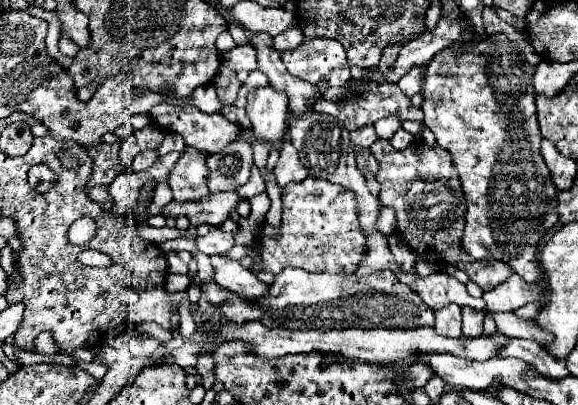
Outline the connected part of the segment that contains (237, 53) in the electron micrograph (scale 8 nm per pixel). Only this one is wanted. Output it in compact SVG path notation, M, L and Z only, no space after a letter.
M249 42L237 44L233 50L225 52L221 56L221 60L223 60L223 66L227 66L227 68L231 68L235 72L239 72L239 70L251 72L251 70L257 68L257 52Z

